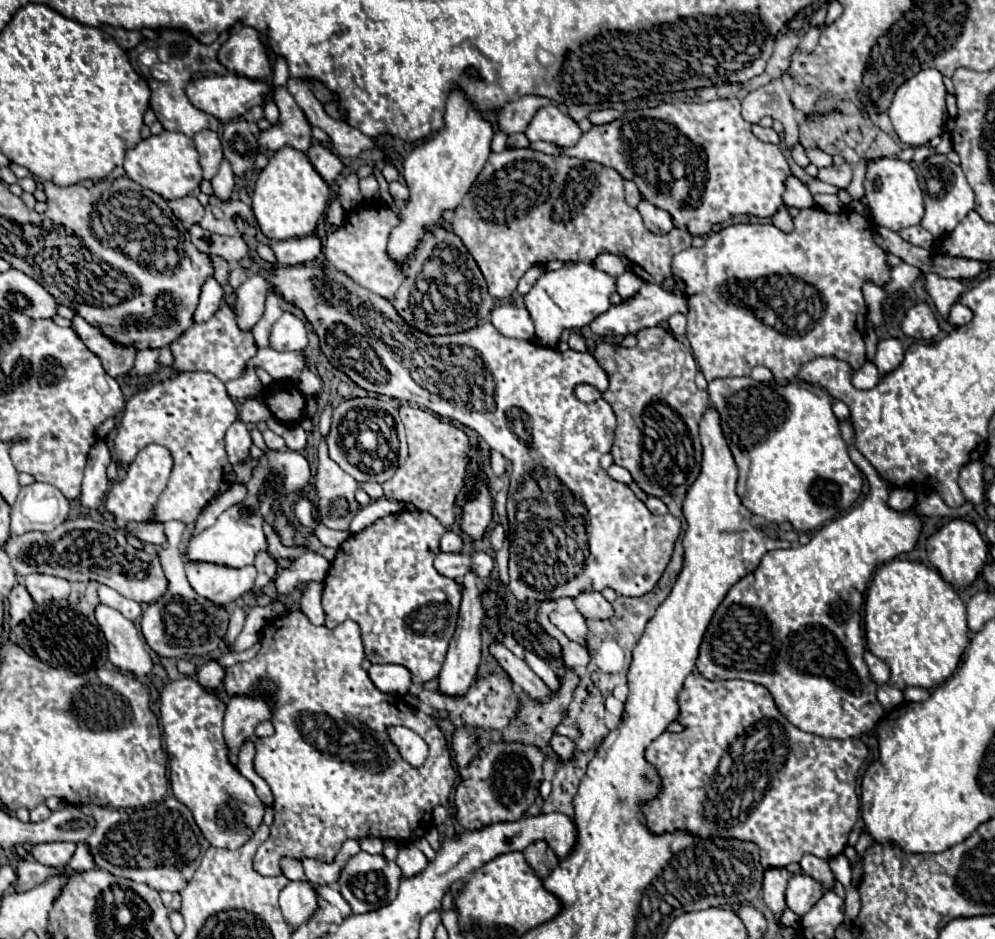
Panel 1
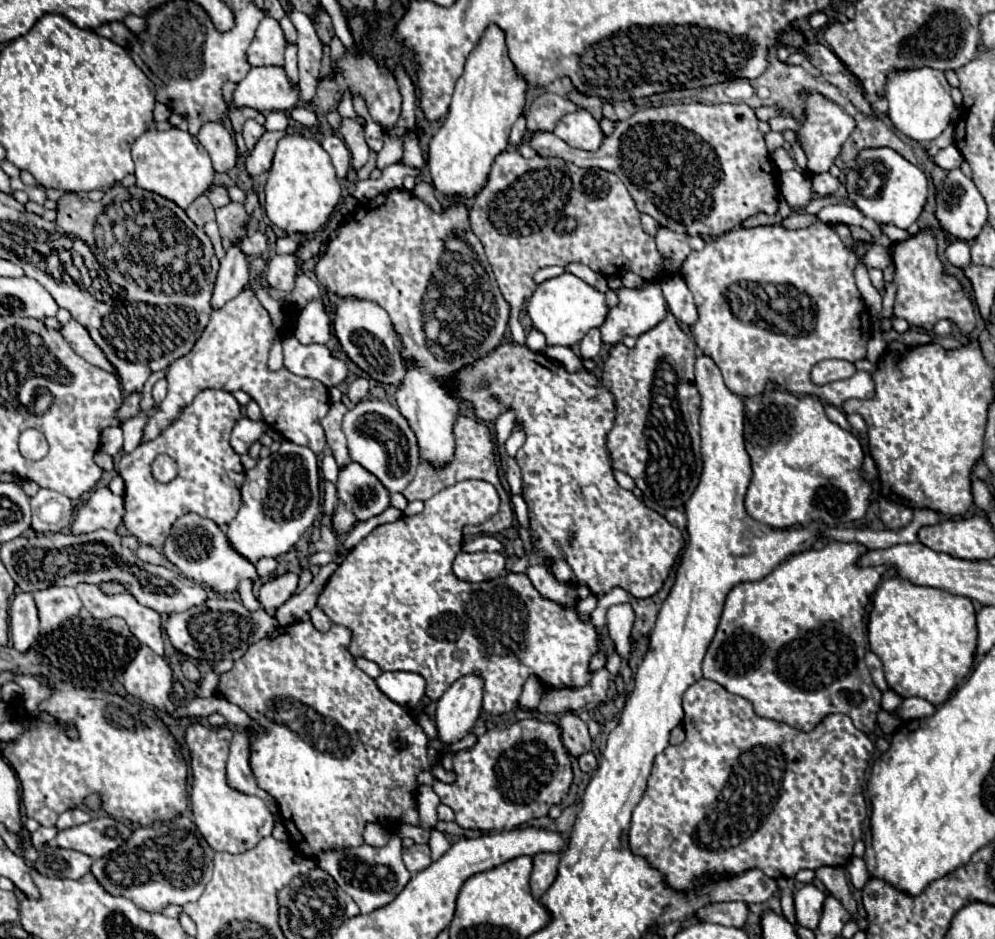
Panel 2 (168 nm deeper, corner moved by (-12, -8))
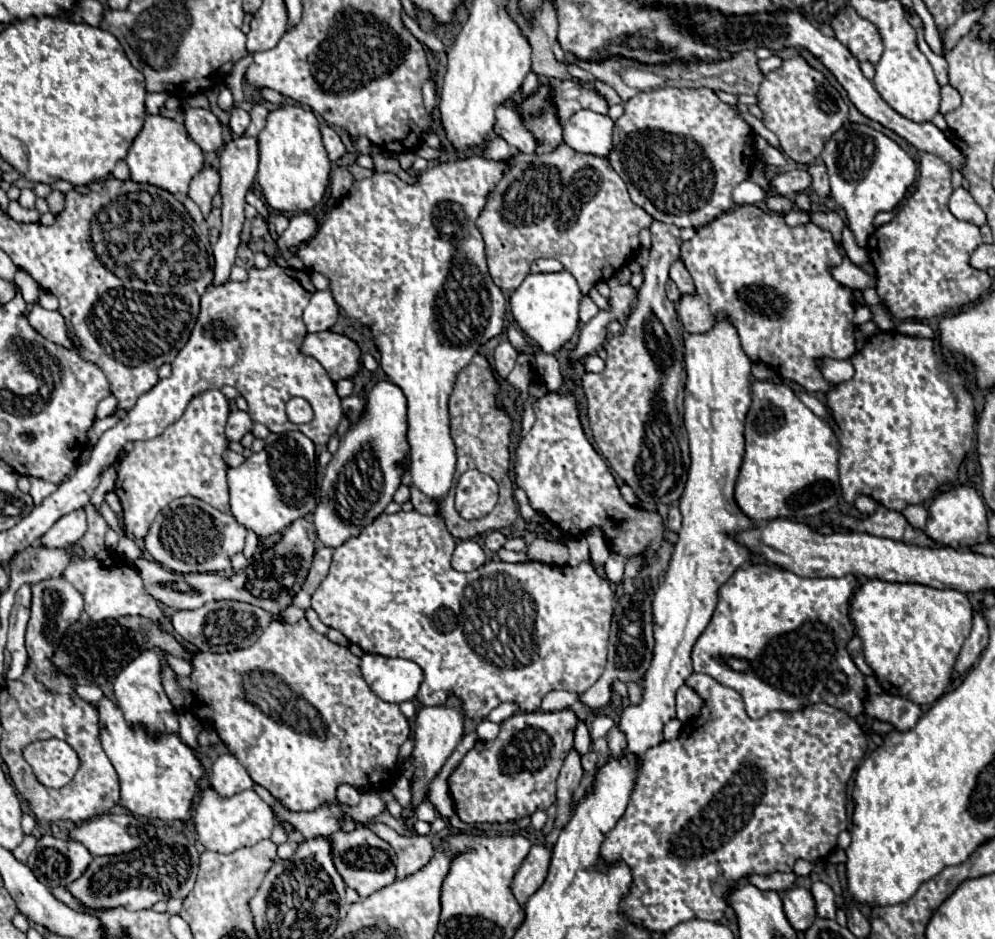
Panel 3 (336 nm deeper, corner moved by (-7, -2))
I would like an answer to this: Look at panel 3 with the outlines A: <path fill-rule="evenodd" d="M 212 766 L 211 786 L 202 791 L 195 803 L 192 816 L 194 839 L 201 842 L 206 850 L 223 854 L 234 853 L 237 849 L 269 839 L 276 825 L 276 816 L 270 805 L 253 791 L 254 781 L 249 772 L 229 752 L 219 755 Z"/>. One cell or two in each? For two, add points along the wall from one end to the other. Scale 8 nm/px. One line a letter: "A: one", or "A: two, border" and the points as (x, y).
A: two, border (210, 788), (224, 797), (233, 796), (241, 790), (252, 789)

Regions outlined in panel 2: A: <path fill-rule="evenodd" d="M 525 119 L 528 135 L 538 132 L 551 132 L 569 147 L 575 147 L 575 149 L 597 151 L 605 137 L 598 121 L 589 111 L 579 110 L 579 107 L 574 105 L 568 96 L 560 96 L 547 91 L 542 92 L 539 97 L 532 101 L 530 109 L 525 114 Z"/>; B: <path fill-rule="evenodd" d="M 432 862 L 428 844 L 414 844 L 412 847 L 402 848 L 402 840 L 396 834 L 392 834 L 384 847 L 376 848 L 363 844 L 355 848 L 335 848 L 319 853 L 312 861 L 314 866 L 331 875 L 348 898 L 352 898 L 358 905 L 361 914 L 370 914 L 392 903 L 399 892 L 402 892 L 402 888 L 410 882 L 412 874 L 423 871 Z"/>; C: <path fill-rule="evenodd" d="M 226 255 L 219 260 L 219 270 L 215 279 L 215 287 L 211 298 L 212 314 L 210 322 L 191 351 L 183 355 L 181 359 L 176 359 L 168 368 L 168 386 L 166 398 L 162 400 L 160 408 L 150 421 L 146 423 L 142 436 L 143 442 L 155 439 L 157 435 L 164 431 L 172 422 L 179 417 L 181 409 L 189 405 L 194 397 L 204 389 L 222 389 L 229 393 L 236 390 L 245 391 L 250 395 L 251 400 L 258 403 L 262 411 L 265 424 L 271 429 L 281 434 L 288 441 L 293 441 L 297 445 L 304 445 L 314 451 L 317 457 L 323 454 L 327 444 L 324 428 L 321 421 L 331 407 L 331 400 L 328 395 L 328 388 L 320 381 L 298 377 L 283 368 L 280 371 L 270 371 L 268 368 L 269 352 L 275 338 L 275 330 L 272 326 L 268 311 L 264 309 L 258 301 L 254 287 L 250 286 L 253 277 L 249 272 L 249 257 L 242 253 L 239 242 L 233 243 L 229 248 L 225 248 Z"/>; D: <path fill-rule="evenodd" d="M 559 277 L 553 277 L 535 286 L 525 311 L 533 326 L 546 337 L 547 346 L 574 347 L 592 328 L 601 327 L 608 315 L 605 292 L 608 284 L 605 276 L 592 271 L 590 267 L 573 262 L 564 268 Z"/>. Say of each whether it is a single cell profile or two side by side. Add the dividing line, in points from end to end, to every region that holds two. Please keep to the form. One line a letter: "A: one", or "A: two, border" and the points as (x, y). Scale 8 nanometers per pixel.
A: two, border (579, 110), (573, 110), (564, 114), (554, 124), (551, 131)
B: two, border (403, 848), (402, 859), (405, 868), (411, 874)
C: two, border (250, 286), (245, 287), (220, 308), (213, 310)
D: two, border (565, 273), (575, 274), (604, 292)

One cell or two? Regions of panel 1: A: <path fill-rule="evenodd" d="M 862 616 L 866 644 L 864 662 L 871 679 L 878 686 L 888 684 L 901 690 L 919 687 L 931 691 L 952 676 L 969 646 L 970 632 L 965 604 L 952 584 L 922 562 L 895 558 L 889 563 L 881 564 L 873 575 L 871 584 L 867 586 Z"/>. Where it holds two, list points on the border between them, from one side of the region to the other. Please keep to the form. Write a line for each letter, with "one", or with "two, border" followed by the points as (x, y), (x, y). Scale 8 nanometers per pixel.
A: two, border (866, 649), (875, 654), (889, 669), (887, 683)

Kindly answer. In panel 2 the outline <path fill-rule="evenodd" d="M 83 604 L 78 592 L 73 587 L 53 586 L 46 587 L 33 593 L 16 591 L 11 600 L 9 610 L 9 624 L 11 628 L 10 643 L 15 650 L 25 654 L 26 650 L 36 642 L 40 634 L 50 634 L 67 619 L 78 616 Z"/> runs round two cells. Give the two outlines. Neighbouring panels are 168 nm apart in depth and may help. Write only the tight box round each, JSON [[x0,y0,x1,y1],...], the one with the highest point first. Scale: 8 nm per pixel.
[[33,587,83,634],[9,591,41,654]]

